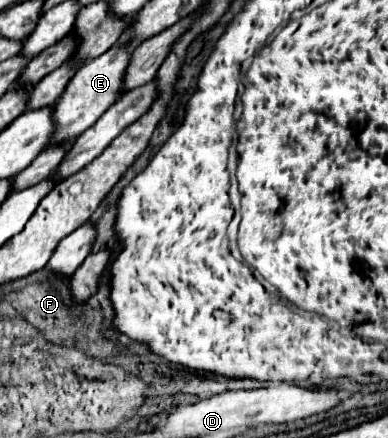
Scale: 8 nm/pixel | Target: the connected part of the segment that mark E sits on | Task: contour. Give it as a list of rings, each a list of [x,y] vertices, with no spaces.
[[[119,40],[113,48],[109,48],[103,56],[97,56],[81,68],[81,72],[75,74],[75,78],[69,82],[63,96],[55,102],[55,136],[53,144],[61,144],[61,140],[73,140],[81,136],[87,128],[91,128],[103,112],[109,110],[109,106],[115,104],[115,100],[121,96],[121,76],[125,76],[125,68],[129,66],[131,48],[127,40]]]

